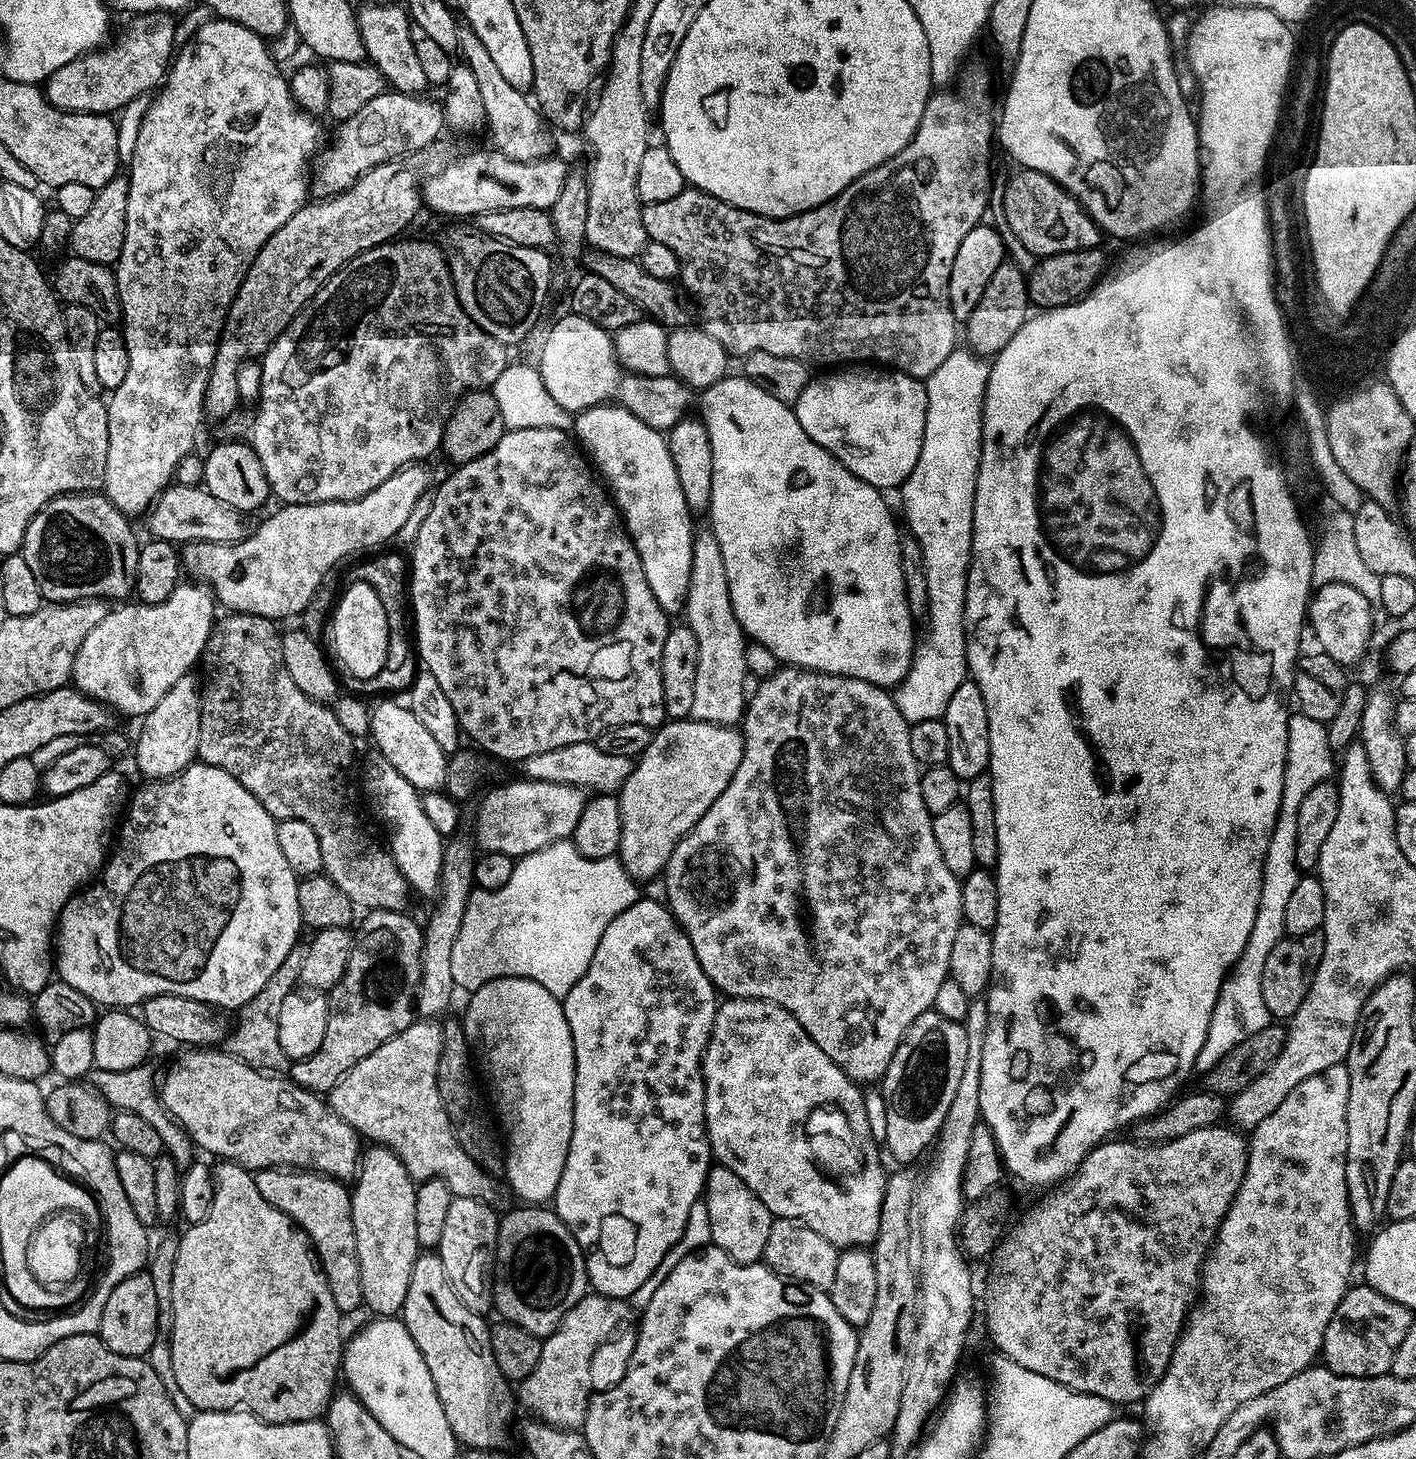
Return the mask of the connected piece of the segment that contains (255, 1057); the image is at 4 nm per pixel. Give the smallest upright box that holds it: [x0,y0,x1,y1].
[226,946,307,1074]

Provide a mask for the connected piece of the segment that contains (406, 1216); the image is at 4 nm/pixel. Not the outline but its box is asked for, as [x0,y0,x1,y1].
[351,1146,422,1317]

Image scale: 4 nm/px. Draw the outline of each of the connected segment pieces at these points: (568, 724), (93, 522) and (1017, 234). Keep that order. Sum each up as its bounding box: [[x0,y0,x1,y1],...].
[[410,428,670,762],[22,491,141,604],[1004,168,1102,258]]

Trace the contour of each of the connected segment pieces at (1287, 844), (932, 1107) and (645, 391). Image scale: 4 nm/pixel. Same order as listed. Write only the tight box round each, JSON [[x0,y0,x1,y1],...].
[[1195,714,1327,1073],[882,1010,966,1166],[540,314,690,424]]

